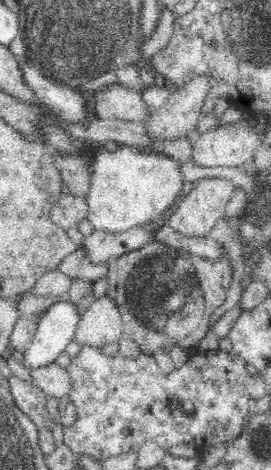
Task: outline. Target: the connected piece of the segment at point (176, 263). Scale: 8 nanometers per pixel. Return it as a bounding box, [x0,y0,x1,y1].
[106,241,234,351]

